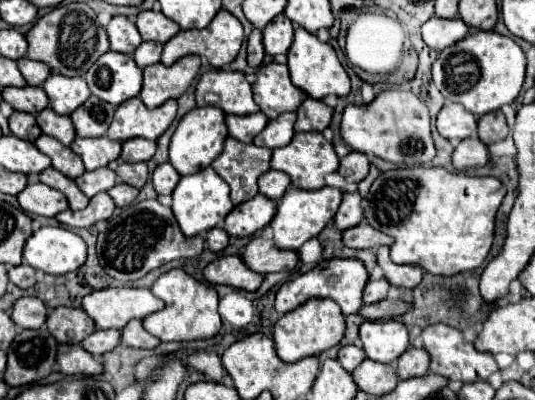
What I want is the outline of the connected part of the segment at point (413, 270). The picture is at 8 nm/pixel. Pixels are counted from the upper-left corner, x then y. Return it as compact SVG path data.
M380 247L376 255L378 255L378 265L382 267L384 277L388 279L390 285L414 289L422 281L422 269L418 265L396 265L396 263L392 263L388 247Z

